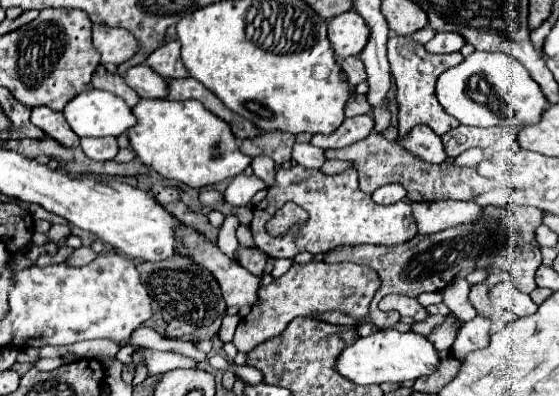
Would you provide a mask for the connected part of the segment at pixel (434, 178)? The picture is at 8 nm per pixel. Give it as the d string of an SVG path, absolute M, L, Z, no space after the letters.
M370 133L366 139L350 147L328 149L326 157L350 161L360 175L360 189L364 193L374 193L378 187L388 185L388 183L400 183L408 191L410 201L442 201L442 199L474 201L474 197L478 197L472 191L472 169L470 167L456 167L450 163L442 163L442 165L424 163L420 157L408 153L400 143L390 143L388 139L376 133Z

